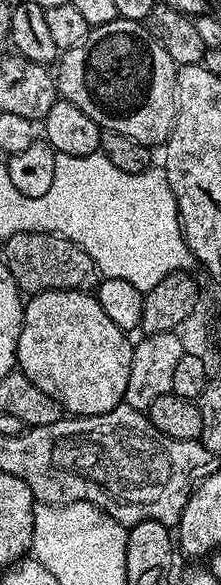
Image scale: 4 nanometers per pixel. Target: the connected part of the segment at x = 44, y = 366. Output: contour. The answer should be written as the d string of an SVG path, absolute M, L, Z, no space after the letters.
M61 288L51 292L33 293L25 301L22 309L22 329L20 330L20 342L18 343L17 367L33 384L40 386L40 390L44 390L44 394L48 394L48 398L56 398L59 406L69 413L70 416L99 416L108 410L112 410L118 404L123 403L126 399L126 391L128 390L128 374L132 370L133 353L134 344L131 337L127 333L122 332L120 326L116 326L116 322L112 322L112 318L108 318L108 314L104 314L104 309L100 307L97 295L90 292L69 292Z

